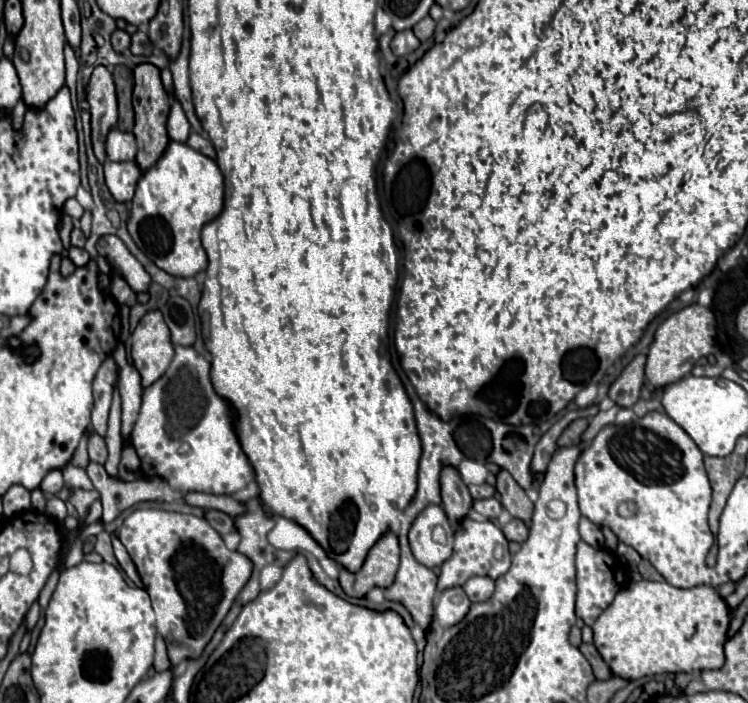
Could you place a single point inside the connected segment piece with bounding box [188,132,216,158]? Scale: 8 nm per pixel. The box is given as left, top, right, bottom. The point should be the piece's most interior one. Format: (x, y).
(196, 141)

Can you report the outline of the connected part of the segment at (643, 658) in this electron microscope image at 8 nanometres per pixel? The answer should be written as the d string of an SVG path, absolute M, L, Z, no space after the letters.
M636 582L616 594L592 630L594 646L614 676L636 680L654 674L722 668L730 622L732 608L712 586L682 590L668 582Z

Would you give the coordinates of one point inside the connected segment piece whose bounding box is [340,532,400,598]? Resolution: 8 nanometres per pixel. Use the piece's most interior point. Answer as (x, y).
(379, 570)

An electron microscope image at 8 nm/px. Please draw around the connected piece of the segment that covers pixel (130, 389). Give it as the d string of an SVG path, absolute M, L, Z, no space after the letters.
M116 348L112 356L114 356L116 364L120 366L118 390L122 396L122 432L124 432L124 438L128 438L132 424L136 422L136 416L140 412L144 388L142 388L142 380L140 380L140 374L136 372L136 368L132 364L128 364L124 348Z

